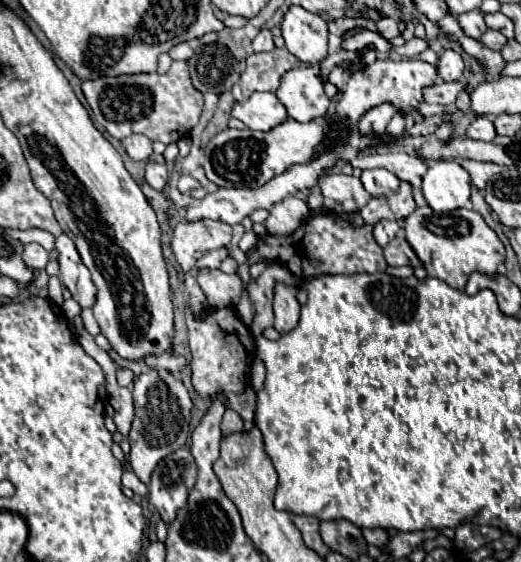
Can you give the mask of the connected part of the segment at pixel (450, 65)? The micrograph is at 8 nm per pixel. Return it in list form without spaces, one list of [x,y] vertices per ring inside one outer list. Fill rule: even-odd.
[[[447,49],[441,57],[439,57],[439,63],[437,63],[437,71],[439,71],[439,77],[443,81],[459,81],[463,77],[463,69],[465,69],[465,63],[463,63],[463,57],[453,51],[453,49]]]

